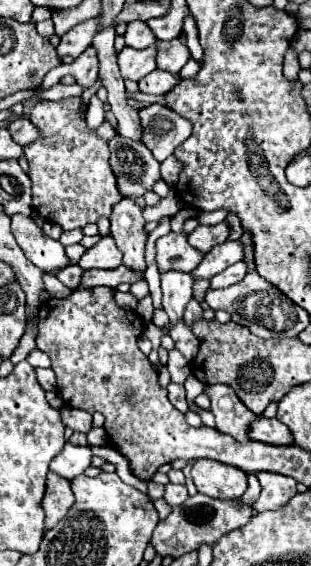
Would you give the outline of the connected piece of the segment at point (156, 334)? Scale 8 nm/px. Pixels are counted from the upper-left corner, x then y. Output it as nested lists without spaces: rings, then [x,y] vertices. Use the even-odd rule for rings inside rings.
[[[147,322],[145,330],[143,330],[143,336],[147,336],[147,338],[151,340],[155,352],[159,350],[159,346],[161,346],[161,338],[163,338],[165,334],[169,334],[169,326],[165,326],[165,328],[157,328],[155,324],[148,324]]]

